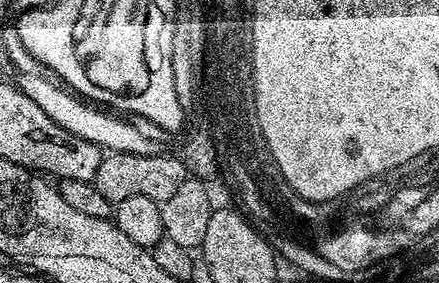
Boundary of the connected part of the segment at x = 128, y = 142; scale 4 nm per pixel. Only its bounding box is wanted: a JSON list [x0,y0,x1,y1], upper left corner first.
[17,73,164,156]

